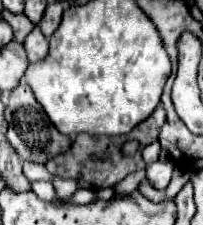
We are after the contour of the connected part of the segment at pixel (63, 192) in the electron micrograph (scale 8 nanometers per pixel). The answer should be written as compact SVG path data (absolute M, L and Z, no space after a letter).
M56 177L52 183L54 183L54 189L56 189L56 193L58 193L60 199L68 199L78 189L78 183L74 183L74 179Z

